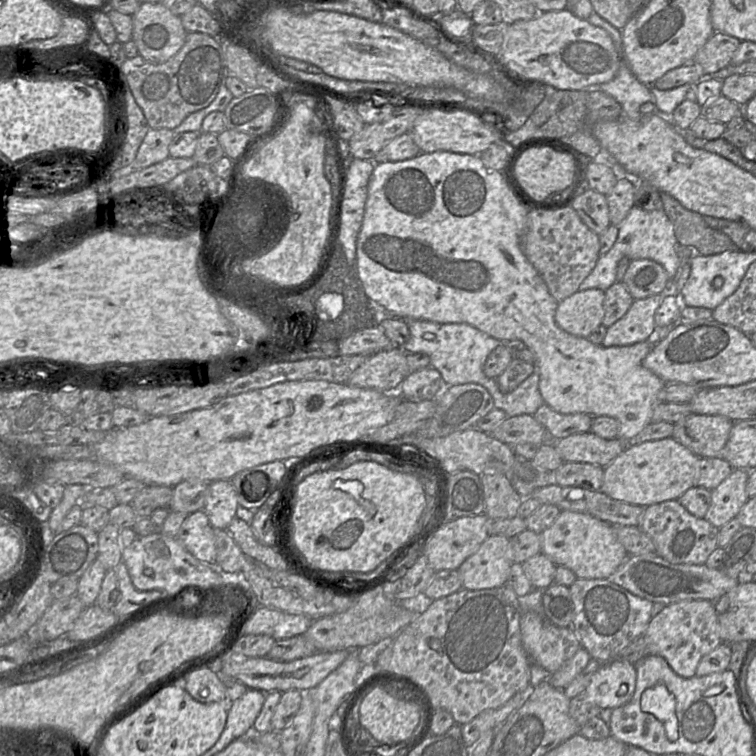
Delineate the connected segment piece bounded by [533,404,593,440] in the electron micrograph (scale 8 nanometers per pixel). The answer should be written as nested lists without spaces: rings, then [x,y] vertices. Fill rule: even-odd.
[[[544,404],[538,408],[533,416],[546,428],[552,440],[589,432],[593,420],[592,416],[584,413],[560,414]]]

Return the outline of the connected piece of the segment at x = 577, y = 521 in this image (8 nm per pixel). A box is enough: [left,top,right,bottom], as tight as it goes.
[540,510,629,579]

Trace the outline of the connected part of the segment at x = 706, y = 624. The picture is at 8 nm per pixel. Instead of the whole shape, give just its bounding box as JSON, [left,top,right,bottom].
[643,599,722,678]

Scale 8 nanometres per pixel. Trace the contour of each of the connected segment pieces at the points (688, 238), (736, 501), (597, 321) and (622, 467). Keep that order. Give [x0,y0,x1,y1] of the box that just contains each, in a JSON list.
[[660,192,751,255],[704,469,749,528],[556,289,604,338],[600,437,699,507]]

